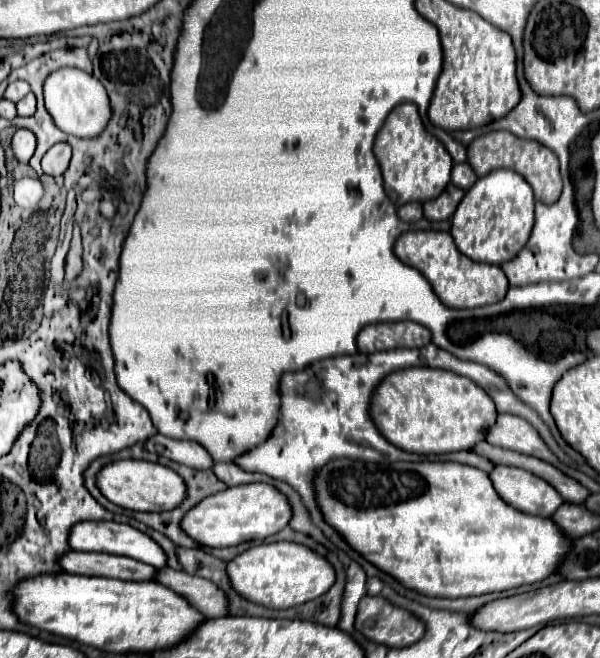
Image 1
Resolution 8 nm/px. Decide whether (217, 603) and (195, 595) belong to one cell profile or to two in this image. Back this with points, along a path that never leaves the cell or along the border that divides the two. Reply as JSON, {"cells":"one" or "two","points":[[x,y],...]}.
{"cells":"one","points":[[204,601]]}

